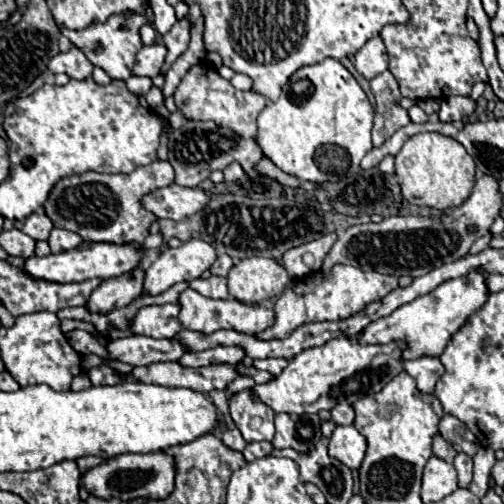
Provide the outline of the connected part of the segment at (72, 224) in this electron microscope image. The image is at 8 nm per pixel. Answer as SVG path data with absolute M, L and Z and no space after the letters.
M160 159L152 161L146 167L138 167L128 175L106 175L106 173L86 171L80 175L70 175L60 179L50 191L44 203L44 211L54 223L54 227L74 231L84 241L140 245L148 237L150 225L156 221L156 215L144 209L142 197L172 183L174 183L172 165Z

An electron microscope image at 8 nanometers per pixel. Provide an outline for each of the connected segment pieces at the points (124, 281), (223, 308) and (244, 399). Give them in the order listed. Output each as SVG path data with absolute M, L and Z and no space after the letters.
M134 269L130 273L124 273L122 277L106 279L90 295L90 299L84 307L90 313L100 313L100 315L110 313L112 309L126 307L142 293L142 281L144 281L142 269Z
M190 287L180 293L178 305L180 305L180 315L178 315L180 325L184 329L200 331L200 333L214 333L218 329L234 329L246 335L254 335L268 329L274 323L274 311L266 309L264 305L246 305L236 299L210 299L196 293Z
M240 391L236 395L232 395L230 399L230 415L234 425L240 429L242 437L250 443L250 441L270 441L274 437L274 411L266 405L258 405L252 397L250 391Z

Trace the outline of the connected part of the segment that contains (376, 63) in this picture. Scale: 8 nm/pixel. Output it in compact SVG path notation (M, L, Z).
M372 37L364 43L364 47L354 55L354 67L368 81L388 69L388 55L380 37Z

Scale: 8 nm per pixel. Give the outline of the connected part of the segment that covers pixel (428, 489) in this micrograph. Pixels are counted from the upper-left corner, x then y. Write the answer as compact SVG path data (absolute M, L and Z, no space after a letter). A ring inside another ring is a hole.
M430 457L424 467L424 477L422 477L422 501L424 503L440 501L456 489L458 489L458 483L456 483L454 465L438 457Z

